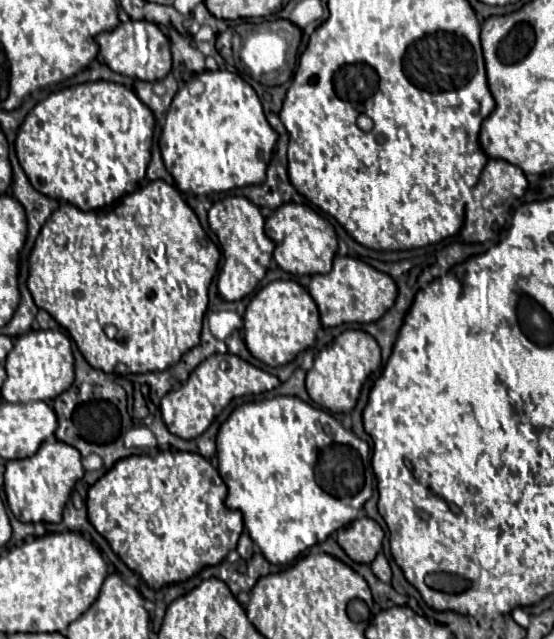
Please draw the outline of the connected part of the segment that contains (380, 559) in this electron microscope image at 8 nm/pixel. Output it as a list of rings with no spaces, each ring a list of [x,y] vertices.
[[[380,552],[380,554],[374,558],[374,562],[372,562],[370,566],[372,566],[372,572],[374,572],[382,582],[390,582],[390,580],[392,580],[390,564],[388,564],[388,560],[386,560],[384,552]]]

